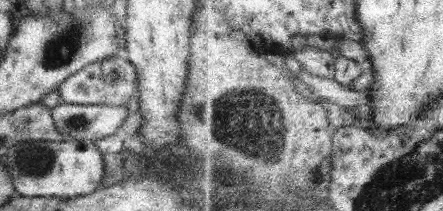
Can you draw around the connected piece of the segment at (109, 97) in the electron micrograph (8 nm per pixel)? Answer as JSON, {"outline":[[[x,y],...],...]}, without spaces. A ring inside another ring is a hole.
{"outline":[[[109,57],[99,59],[93,64],[83,66],[81,70],[69,76],[57,88],[59,96],[65,104],[77,105],[106,105],[123,106],[129,102],[129,98],[136,91],[136,71],[128,62],[128,59]]]}

